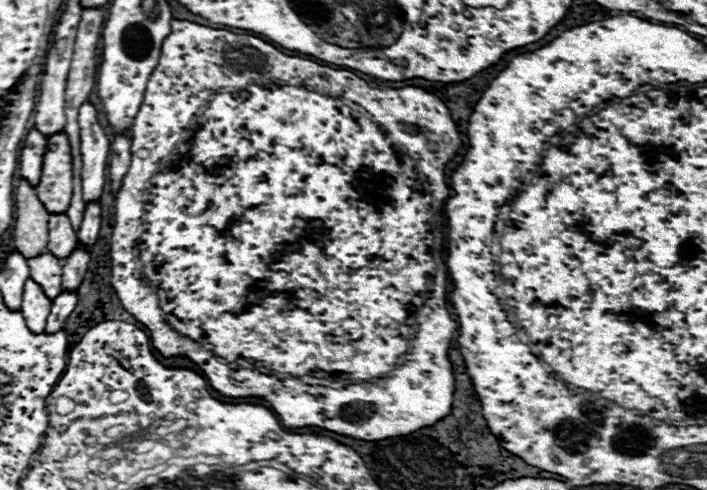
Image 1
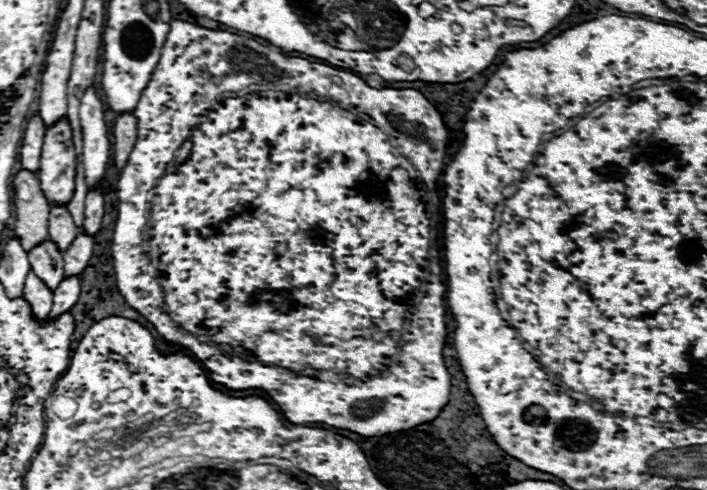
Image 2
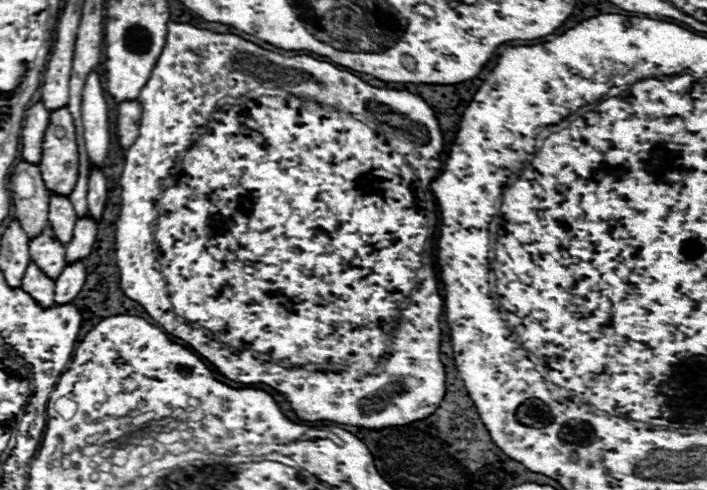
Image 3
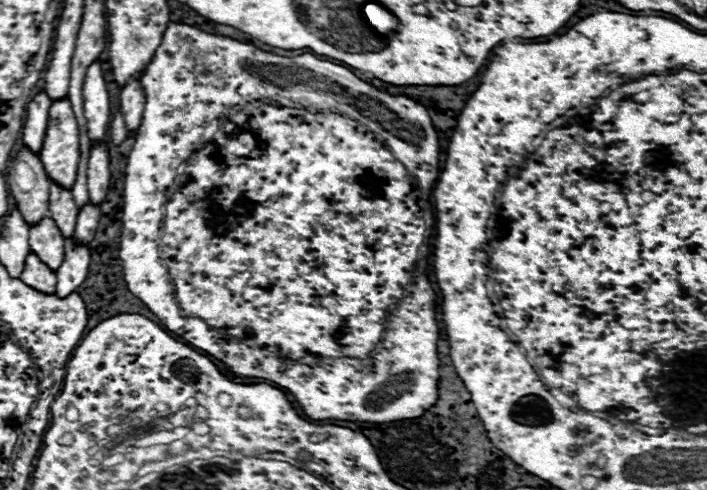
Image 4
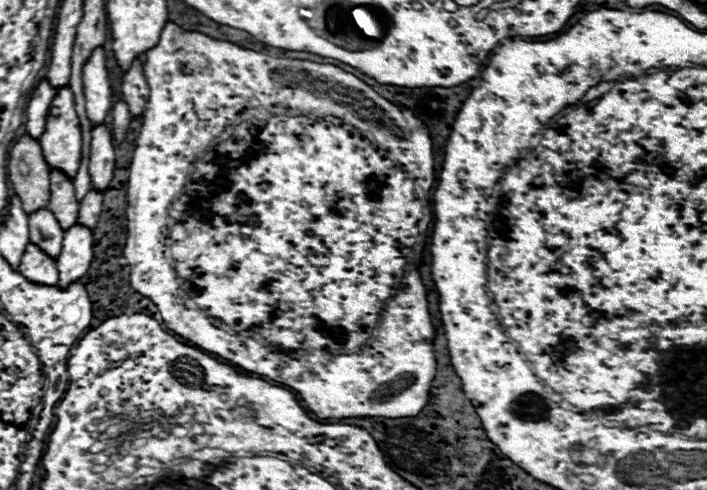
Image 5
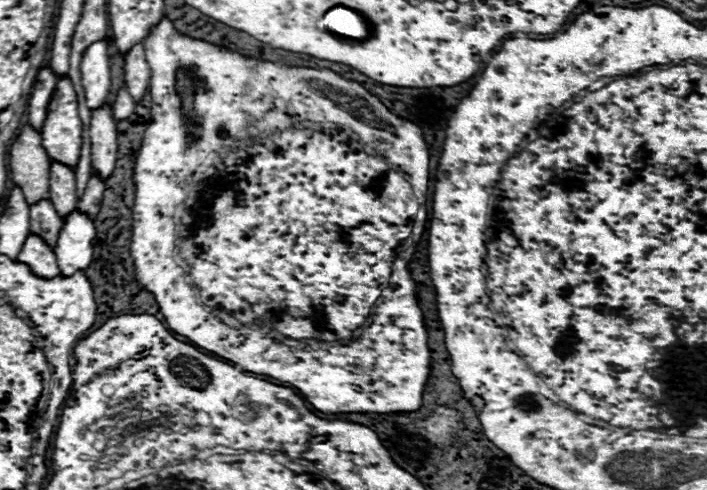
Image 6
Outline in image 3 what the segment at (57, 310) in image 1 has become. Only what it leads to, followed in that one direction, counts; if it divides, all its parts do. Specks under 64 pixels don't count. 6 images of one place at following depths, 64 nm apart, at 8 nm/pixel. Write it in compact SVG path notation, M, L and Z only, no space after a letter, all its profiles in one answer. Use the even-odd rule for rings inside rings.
M78 260L74 264L66 264L64 270L60 272L60 276L56 278L54 302L56 304L72 302L78 296L78 292L82 290L84 280L86 280L86 266L82 260Z

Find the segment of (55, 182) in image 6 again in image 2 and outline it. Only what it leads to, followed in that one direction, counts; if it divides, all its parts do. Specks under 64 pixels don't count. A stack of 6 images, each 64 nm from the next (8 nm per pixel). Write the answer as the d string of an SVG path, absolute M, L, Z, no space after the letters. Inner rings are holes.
M52 204L50 206L50 218L48 218L48 230L50 230L50 240L60 246L60 252L64 252L76 238L78 230L72 220L72 214L68 212L66 204Z

